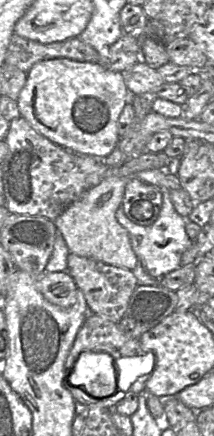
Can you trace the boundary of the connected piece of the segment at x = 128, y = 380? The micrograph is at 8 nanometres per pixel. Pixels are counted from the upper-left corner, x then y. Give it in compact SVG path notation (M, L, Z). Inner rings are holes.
M148 352L144 356L121 357L114 361L117 388L129 391L130 386L142 376L149 376L154 368L154 356Z

